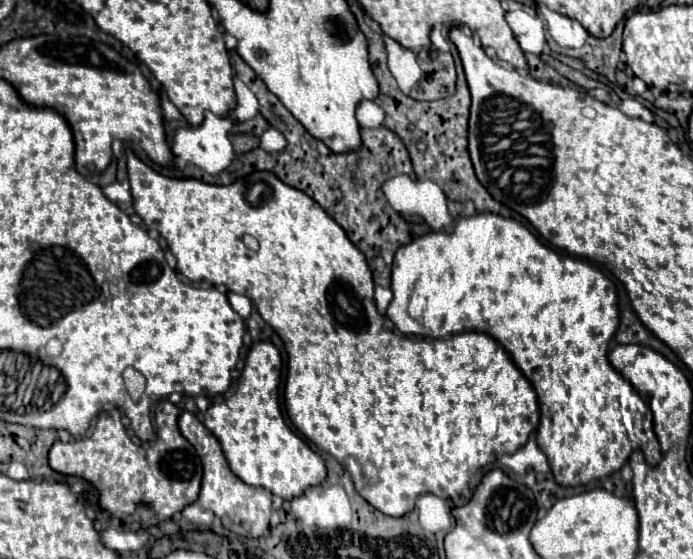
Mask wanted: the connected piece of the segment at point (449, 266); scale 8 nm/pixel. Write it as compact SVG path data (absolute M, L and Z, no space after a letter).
M487 212L487 214L473 214L473 216L457 216L455 222L453 222L451 232L429 232L425 236L419 236L411 244L401 246L395 252L395 260L393 260L391 290L393 290L393 300L389 304L386 317L395 324L396 329L402 334L438 339L449 338L449 336L459 334L463 330L465 332L475 330L475 332L483 332L483 334L493 336L511 354L515 364L521 368L521 372L527 376L527 380L533 384L533 388L537 392L539 408L541 408L541 422L539 422L539 428L537 428L537 444L547 454L553 476L555 476L555 480L559 484L563 484L563 486L579 486L579 484L585 484L589 480L609 476L609 474L621 470L621 466L627 462L627 458L635 450L641 450L645 454L647 464L655 466L661 460L659 442L657 442L657 436L653 432L653 416L651 416L649 404L635 392L631 382L623 378L611 366L611 362L607 358L609 356L609 342L615 336L617 328L619 328L619 300L617 300L615 282L611 278L607 278L601 270L593 268L591 264L587 264L581 258L561 256L553 248L543 246L537 240L537 236L533 236L529 232L529 228L525 228L521 222L517 222L513 218L503 218L503 216L493 214L493 212Z

